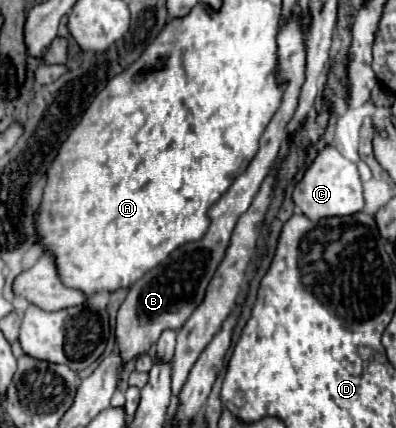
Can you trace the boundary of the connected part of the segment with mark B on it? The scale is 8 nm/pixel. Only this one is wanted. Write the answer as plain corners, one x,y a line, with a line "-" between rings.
292,16
292,20
282,26
282,30
278,32
276,44
278,44
276,78
278,82
286,82
286,86
284,86
280,108
276,110
272,122
268,124
268,128
264,130
260,138
260,150
248,164
248,170
242,176
238,176
228,188
228,192
210,208
208,212
210,228
206,230
206,234
200,240
194,240
194,242
188,242
176,248
162,264
152,268
134,286
130,286
128,296
122,302
118,316
116,316
116,348
122,358
122,364
128,364
130,360
146,354
152,348
152,344
156,344
156,340
160,338
164,330
180,330
184,322
190,318
190,314
202,304
206,288
224,258
224,252
228,248
232,230
240,214
248,210
248,206
252,204
252,198
256,196
256,190
260,188
260,182
264,180
264,174
268,174
268,170
272,168
272,162
276,162
280,144
286,138
286,124
292,120
292,114
296,112
300,86
304,84
306,54
304,54
304,32
302,32
302,24
298,16

